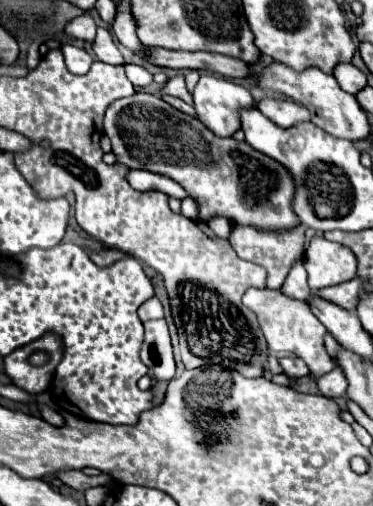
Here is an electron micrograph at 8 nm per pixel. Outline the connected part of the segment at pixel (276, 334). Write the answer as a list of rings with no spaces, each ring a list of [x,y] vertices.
[[[250,288],[244,294],[242,302],[244,302],[244,306],[252,308],[258,314],[260,328],[262,328],[272,352],[294,352],[298,358],[302,358],[308,364],[308,368],[312,370],[312,376],[322,376],[336,368],[324,348],[326,328],[312,314],[312,310],[308,308],[306,302],[294,300],[286,294],[282,294],[280,290],[268,290],[268,288],[264,288],[264,290]]]

